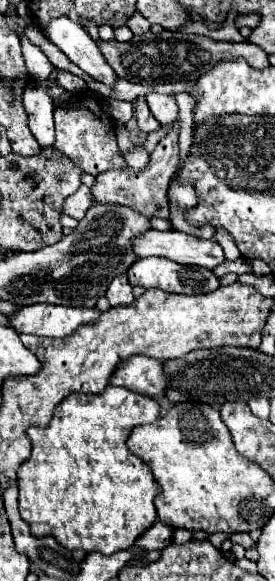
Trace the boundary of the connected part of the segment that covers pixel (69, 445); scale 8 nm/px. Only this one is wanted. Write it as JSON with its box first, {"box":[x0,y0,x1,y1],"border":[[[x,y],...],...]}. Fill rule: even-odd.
{"box":[18,386,160,554],"border":[[[106,386],[106,390],[100,394],[78,394],[78,392],[68,394],[60,402],[60,406],[54,410],[48,428],[28,428],[28,436],[32,440],[32,456],[18,468],[18,490],[20,490],[18,508],[20,508],[22,520],[26,520],[30,524],[32,534],[34,536],[54,536],[68,550],[84,550],[84,552],[100,552],[100,554],[114,554],[118,550],[128,550],[130,546],[134,546],[136,538],[140,538],[156,522],[154,498],[160,492],[160,486],[156,484],[156,480],[154,480],[152,472],[146,468],[146,464],[126,448],[126,440],[136,426],[150,424],[152,420],[158,418],[158,414],[160,414],[160,404],[154,398],[144,396],[144,394],[136,394],[128,388]]]}

